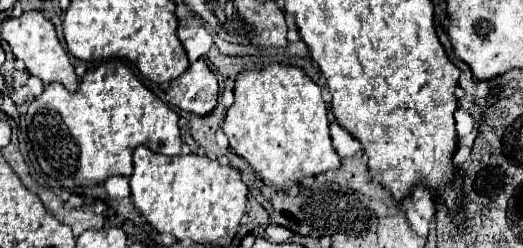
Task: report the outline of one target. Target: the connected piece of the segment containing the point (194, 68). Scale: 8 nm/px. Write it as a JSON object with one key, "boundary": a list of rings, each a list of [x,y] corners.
{"boundary":[[[203,59],[189,65],[187,73],[173,79],[167,89],[167,103],[195,115],[207,115],[217,105],[217,77]]]}

